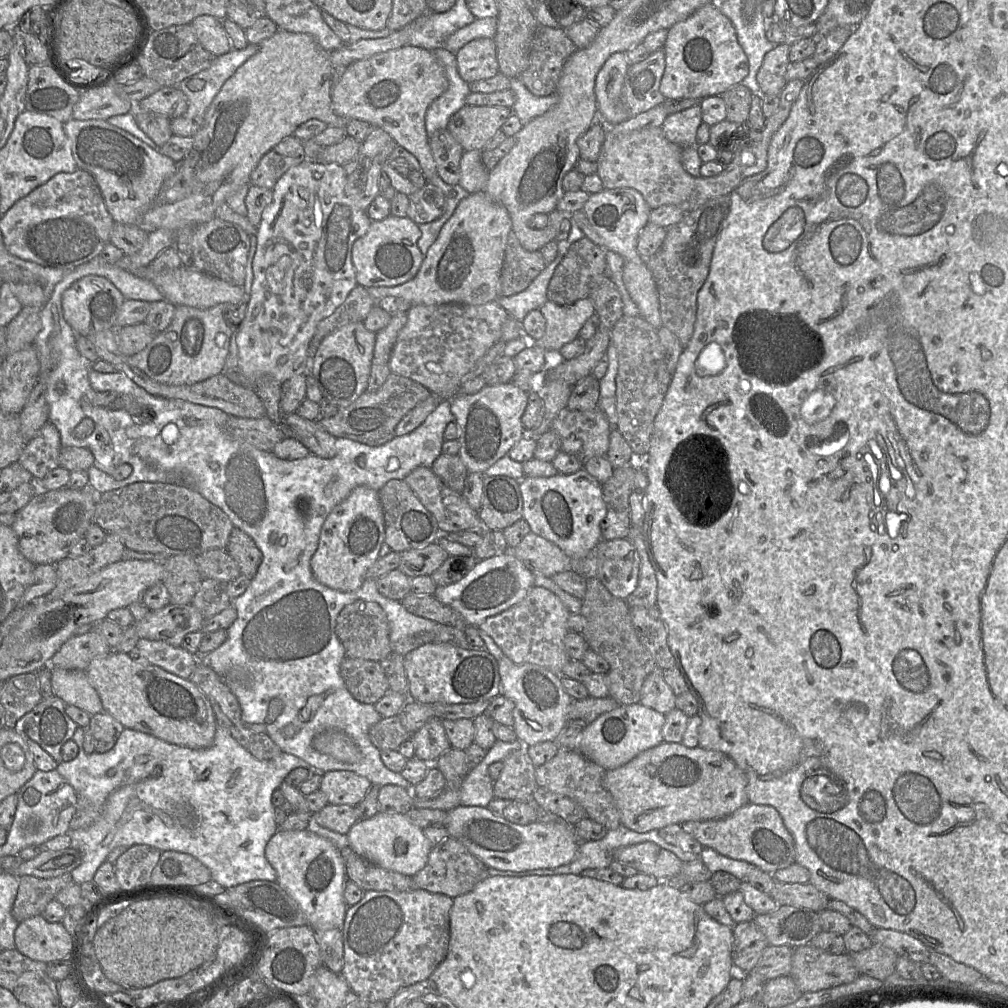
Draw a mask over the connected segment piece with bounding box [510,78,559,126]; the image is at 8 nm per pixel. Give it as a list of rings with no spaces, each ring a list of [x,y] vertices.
[[[518,78],[510,79],[510,89],[515,93],[512,113],[519,117],[523,126],[543,115],[559,101],[557,92],[549,96],[535,96]]]

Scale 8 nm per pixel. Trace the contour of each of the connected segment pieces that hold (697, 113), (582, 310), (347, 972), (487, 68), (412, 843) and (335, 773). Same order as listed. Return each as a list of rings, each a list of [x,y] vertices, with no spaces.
[[[696,105],[668,115],[661,128],[668,140],[686,148],[698,145],[696,134],[701,123],[702,109]]]
[[[590,298],[580,299],[571,305],[547,300],[540,311],[546,319],[546,331],[536,343],[548,354],[558,354],[563,345],[577,338],[586,320],[596,312]]]
[[[424,889],[411,891],[364,891],[362,899],[352,906],[348,906],[345,914],[344,924],[341,928],[344,954],[343,968],[340,975],[345,979],[349,987],[365,1002],[388,1001],[401,987],[409,986],[427,979],[437,966],[443,961],[448,952],[450,941],[450,916],[449,912],[453,905],[453,898],[440,893],[429,892]]]
[[[478,38],[455,53],[460,77],[468,84],[492,78],[499,73],[494,38]]]
[[[379,811],[373,817],[359,820],[349,830],[350,848],[371,863],[394,872],[413,876],[428,862],[433,846],[423,830],[410,822],[405,814]]]
[[[331,770],[322,774],[320,791],[329,804],[357,806],[372,783],[364,776],[347,770]]]

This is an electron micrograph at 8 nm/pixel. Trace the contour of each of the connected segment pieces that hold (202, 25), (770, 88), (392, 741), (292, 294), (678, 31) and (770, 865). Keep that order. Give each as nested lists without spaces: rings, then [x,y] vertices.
[[[202,15],[196,17],[190,24],[200,44],[213,55],[221,56],[233,49],[223,26],[223,20],[210,15]]]
[[[783,43],[767,52],[756,75],[757,83],[764,95],[779,96],[787,81],[785,78],[790,45]]]
[[[398,715],[382,718],[369,730],[369,738],[379,750],[398,750],[399,745],[411,738]]]
[[[305,160],[290,168],[272,189],[272,202],[264,209],[257,229],[252,262],[253,284],[237,335],[237,370],[244,386],[254,389],[257,381],[264,376],[283,383],[293,376],[306,374],[308,350],[317,325],[332,314],[358,284],[352,262],[352,246],[369,230],[372,220],[347,196],[347,177],[343,165]]]
[[[713,3],[674,24],[663,49],[666,66],[660,92],[667,100],[720,96],[749,73],[748,58],[738,42],[733,23]]]
[[[749,802],[726,817],[688,821],[681,826],[704,847],[733,859],[744,860],[770,874],[795,862],[794,839],[779,812],[771,805]]]

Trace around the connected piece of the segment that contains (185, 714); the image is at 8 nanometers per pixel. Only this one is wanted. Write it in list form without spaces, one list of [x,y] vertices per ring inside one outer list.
[[[114,650],[105,657],[92,660],[85,672],[100,697],[103,712],[119,721],[124,728],[195,750],[205,749],[213,744],[217,725],[214,711],[206,696],[189,679],[180,678],[150,663],[136,661],[128,654]]]

